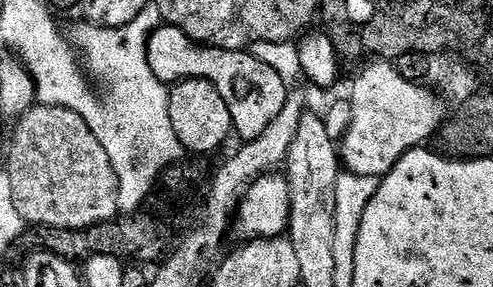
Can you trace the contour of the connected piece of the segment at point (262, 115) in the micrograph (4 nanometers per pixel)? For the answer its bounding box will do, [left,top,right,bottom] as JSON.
[146,25,291,140]

